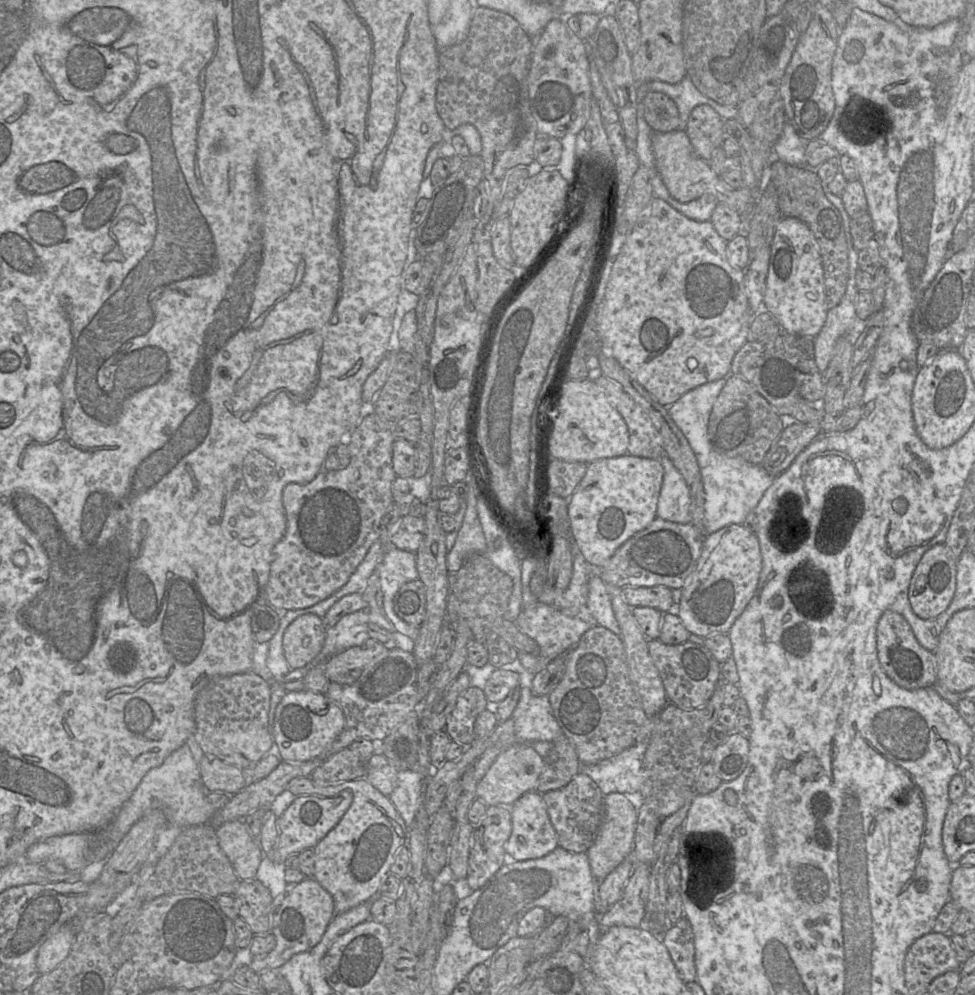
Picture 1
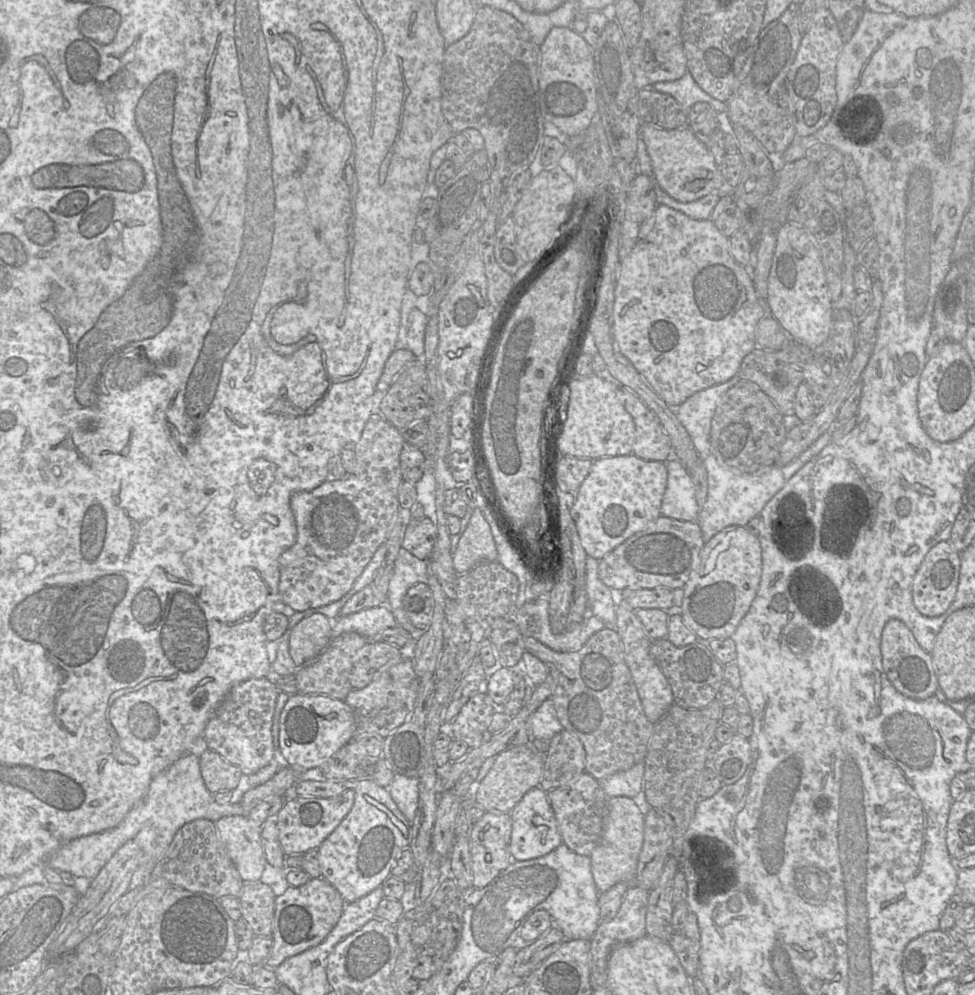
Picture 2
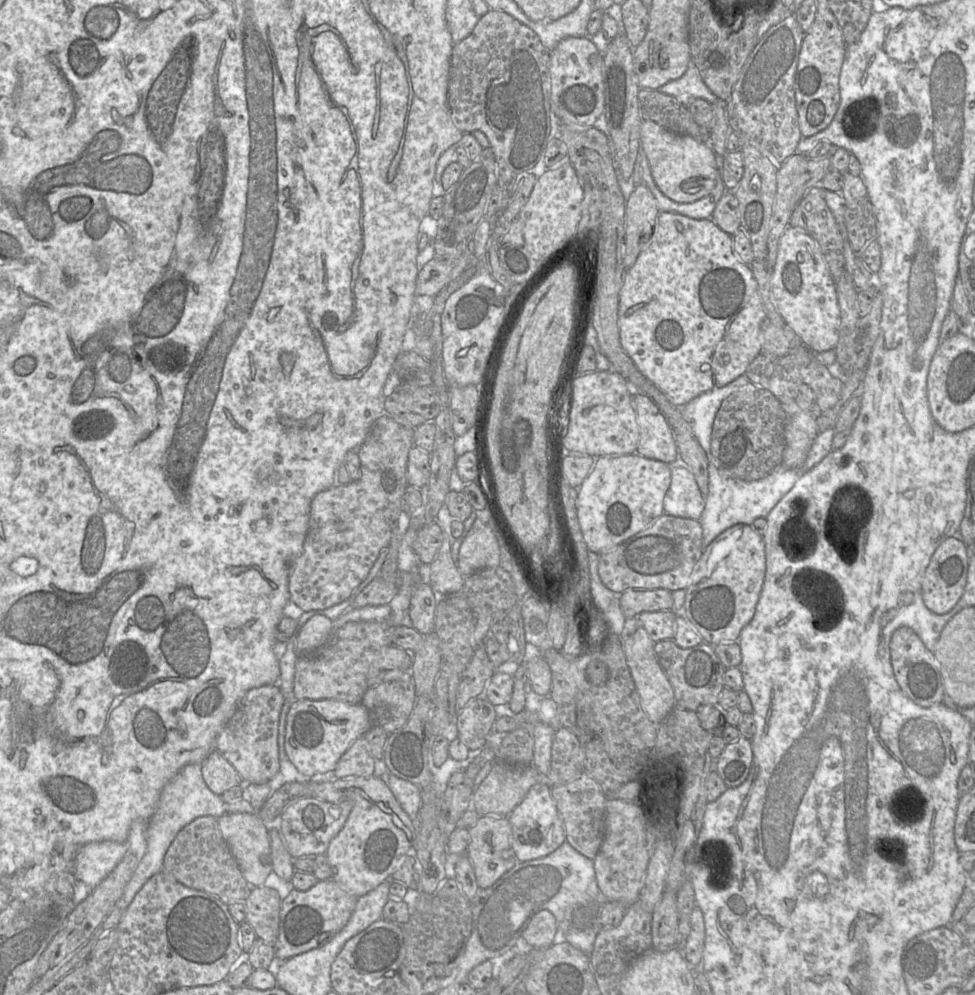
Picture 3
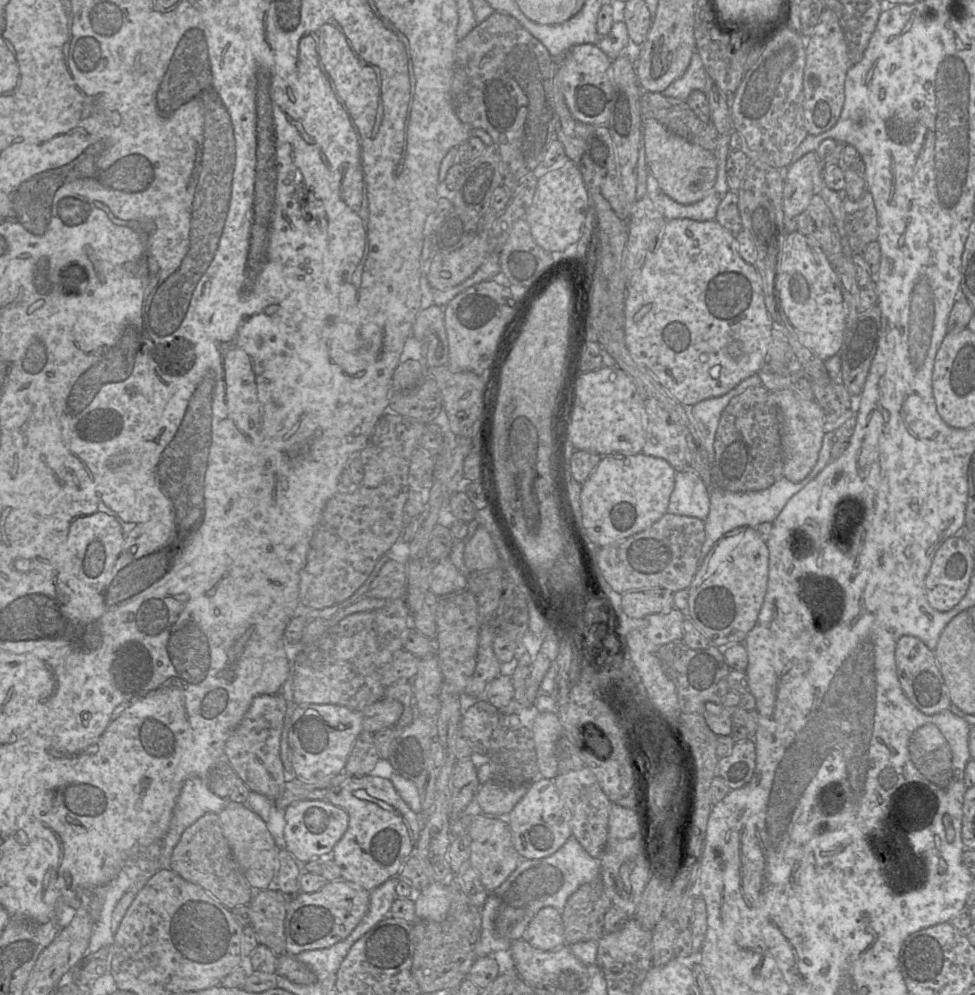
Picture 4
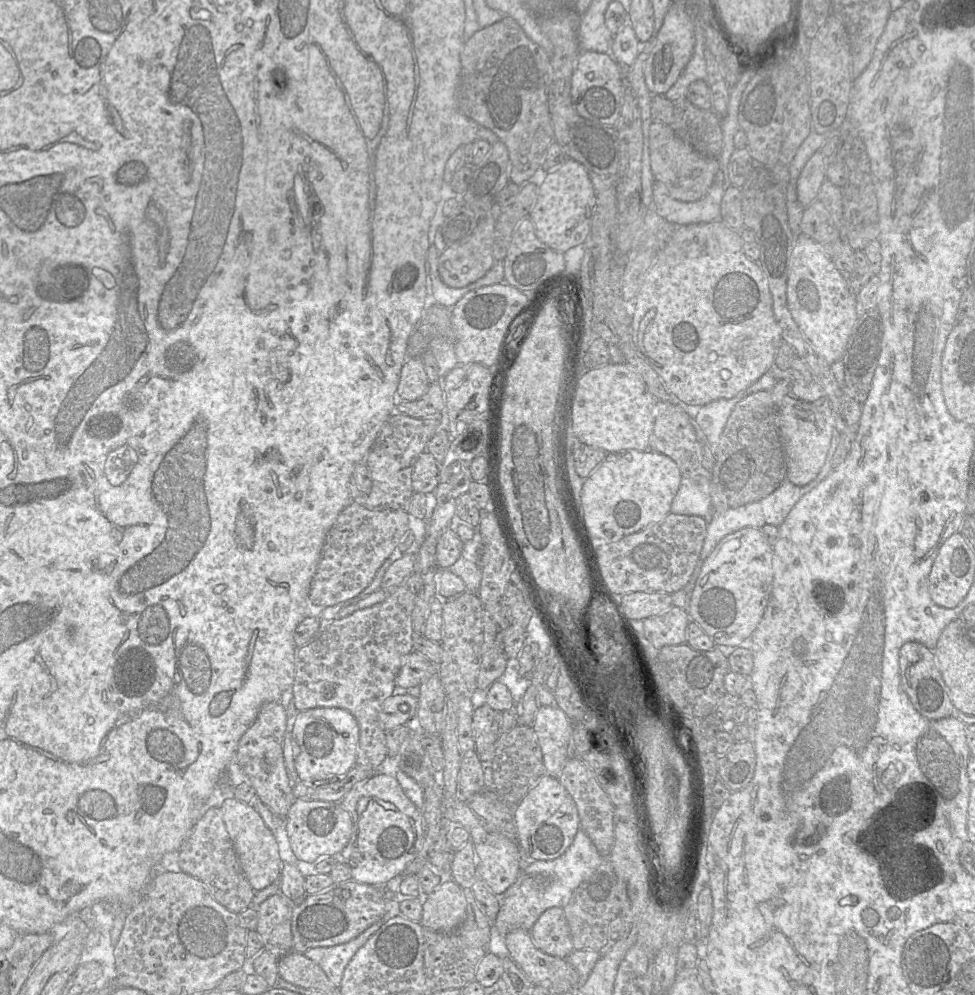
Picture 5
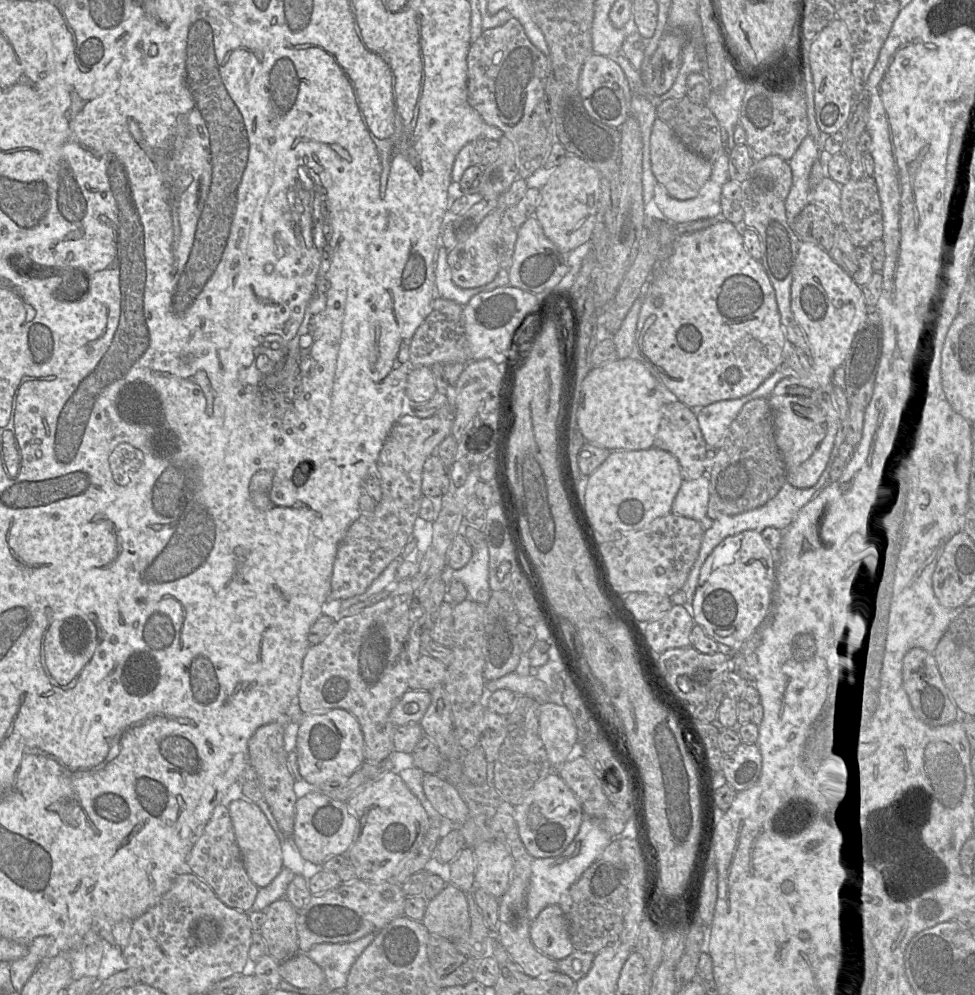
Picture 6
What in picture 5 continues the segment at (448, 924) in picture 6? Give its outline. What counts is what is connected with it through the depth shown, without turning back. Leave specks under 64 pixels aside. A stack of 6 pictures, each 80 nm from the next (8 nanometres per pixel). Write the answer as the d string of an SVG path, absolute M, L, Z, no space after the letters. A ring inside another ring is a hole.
M453 880L441 882L423 898L420 924L429 930L449 933L456 930L466 916L466 900Z

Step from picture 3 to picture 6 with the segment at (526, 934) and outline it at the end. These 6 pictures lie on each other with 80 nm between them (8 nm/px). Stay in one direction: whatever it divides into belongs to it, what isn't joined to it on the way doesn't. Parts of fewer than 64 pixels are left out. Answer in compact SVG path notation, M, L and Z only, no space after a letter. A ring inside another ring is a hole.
M557 904L548 905L531 921L529 935L536 949L556 961L574 951L567 921Z

